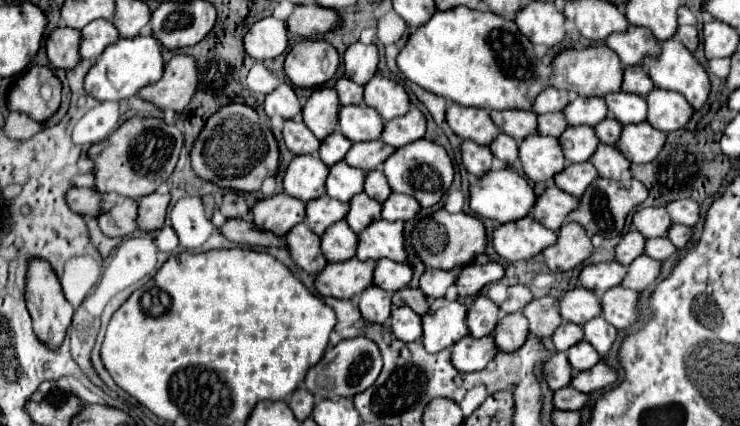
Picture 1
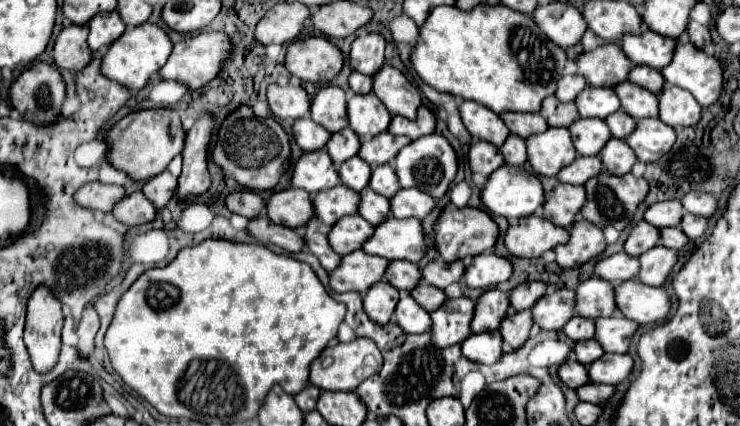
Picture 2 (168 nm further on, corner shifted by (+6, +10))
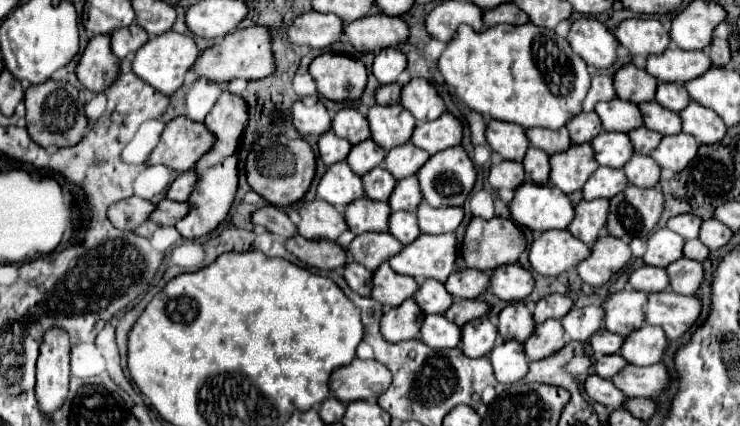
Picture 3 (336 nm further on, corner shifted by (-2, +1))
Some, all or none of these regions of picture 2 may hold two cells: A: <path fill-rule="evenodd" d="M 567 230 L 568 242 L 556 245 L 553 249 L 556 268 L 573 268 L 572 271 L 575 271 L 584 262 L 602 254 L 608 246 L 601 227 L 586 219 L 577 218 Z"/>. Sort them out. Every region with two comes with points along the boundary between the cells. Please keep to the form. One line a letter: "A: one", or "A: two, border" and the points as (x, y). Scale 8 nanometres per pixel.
A: one

